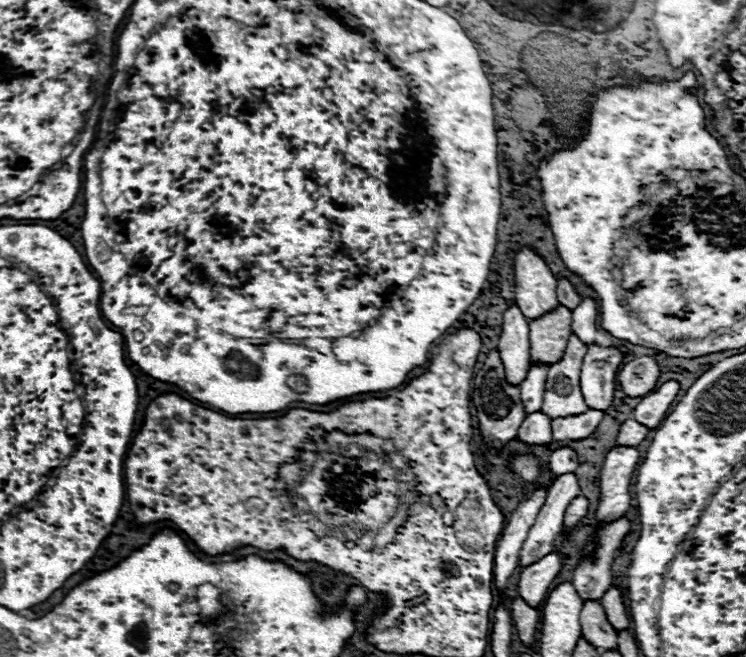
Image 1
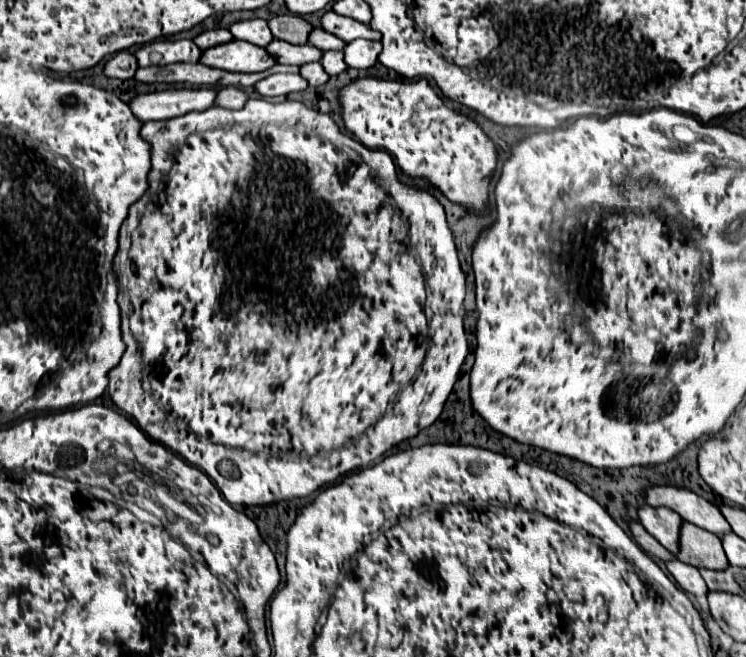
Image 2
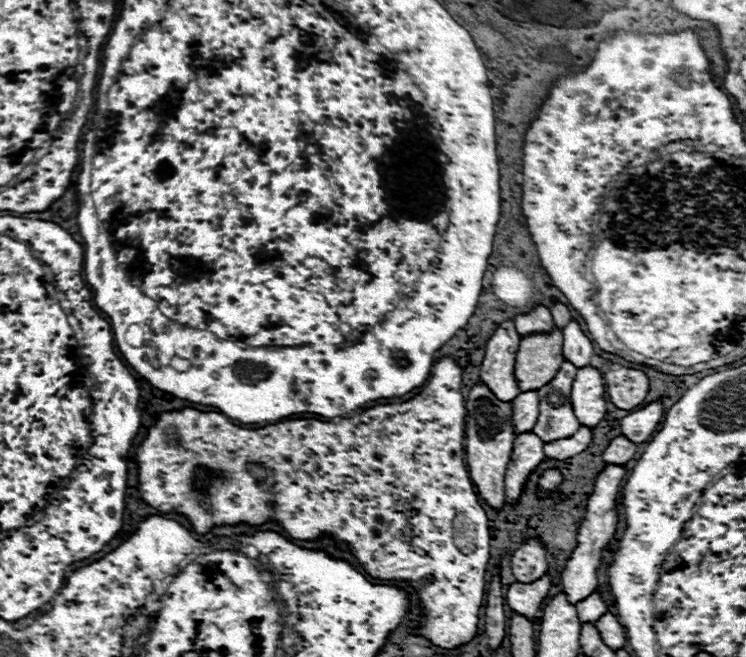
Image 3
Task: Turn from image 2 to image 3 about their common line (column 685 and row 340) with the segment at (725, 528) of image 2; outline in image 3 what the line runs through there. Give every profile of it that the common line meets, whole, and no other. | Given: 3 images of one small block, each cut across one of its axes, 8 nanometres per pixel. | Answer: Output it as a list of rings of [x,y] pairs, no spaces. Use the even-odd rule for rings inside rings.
[[[512,320],[500,324],[486,344],[486,354],[480,366],[480,382],[490,388],[490,392],[500,398],[500,402],[510,402],[520,394],[514,378],[514,360],[518,352],[520,336]]]

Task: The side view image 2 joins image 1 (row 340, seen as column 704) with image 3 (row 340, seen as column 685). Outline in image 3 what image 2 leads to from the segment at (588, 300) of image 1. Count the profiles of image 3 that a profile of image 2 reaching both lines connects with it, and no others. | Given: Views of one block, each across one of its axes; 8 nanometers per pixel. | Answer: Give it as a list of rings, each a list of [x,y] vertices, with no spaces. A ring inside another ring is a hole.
[[[570,320],[570,324],[564,328],[564,342],[562,342],[562,356],[566,362],[574,364],[576,368],[584,368],[590,364],[590,358],[594,354],[592,340],[580,330],[576,320]]]

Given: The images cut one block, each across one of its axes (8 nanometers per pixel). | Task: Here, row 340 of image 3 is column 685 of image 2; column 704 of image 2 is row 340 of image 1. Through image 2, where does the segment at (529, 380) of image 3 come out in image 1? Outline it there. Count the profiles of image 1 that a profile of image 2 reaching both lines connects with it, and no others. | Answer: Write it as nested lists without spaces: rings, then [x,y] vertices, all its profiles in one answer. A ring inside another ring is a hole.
[[[556,306],[556,310],[530,322],[530,362],[554,364],[566,350],[572,332],[572,310]]]

